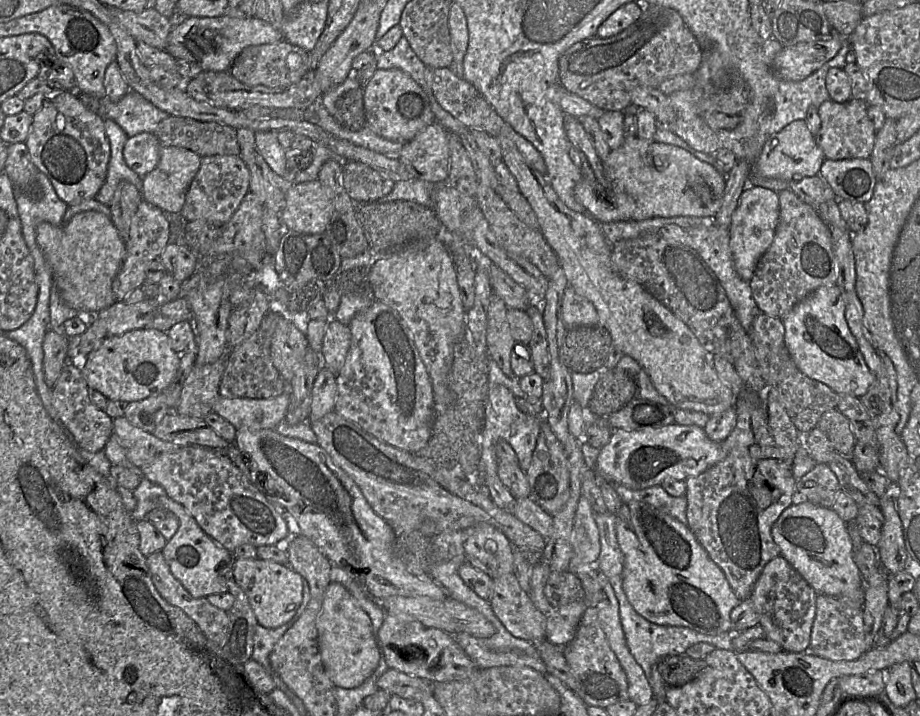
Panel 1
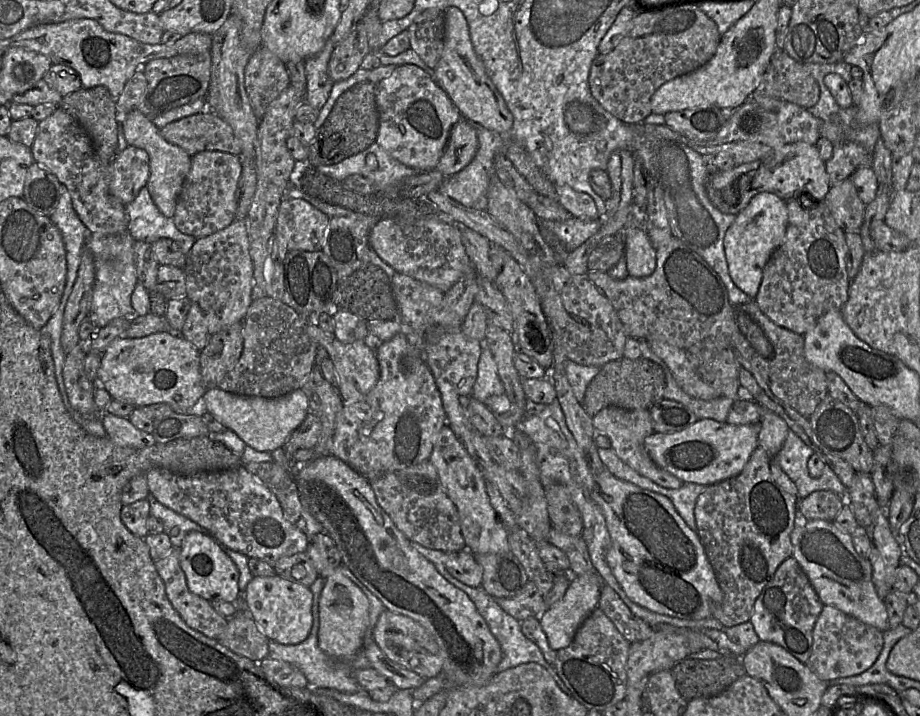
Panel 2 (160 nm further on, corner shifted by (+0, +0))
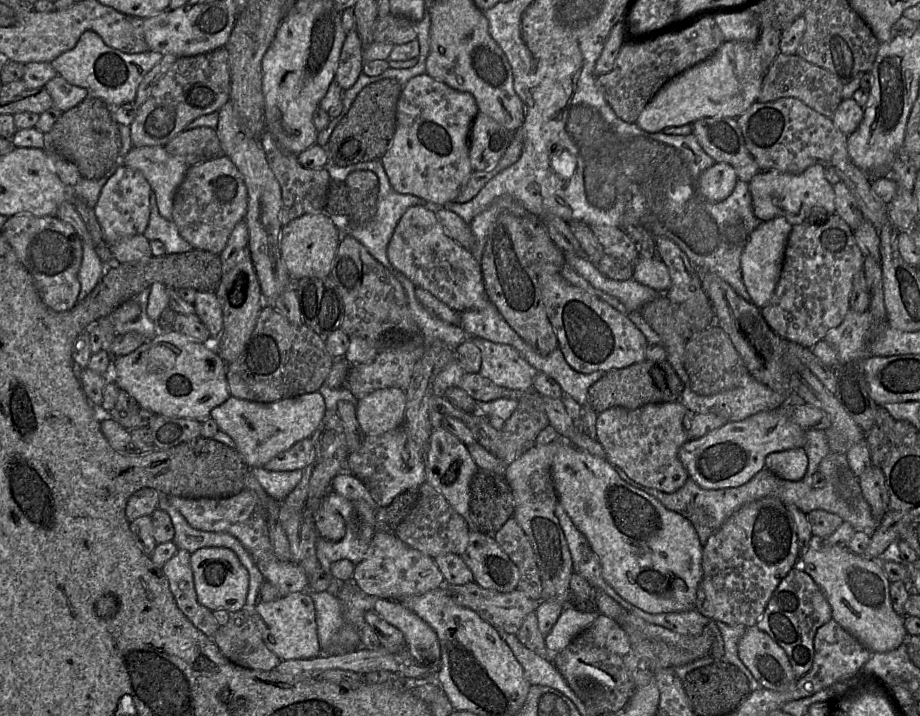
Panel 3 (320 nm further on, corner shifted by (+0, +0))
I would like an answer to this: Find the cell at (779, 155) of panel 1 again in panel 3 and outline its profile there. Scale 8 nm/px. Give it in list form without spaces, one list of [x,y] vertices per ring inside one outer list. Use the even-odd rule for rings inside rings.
[[[822,164],[812,165],[800,174],[761,170],[748,185],[754,214],[760,222],[783,217],[794,226],[807,222],[815,210],[823,209],[827,217],[836,212],[833,186],[825,178]]]

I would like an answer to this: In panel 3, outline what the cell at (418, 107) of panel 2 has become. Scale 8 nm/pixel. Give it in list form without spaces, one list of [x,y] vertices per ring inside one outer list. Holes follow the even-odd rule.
[[[427,73],[411,78],[397,103],[397,125],[391,146],[380,161],[392,188],[402,194],[416,196],[435,208],[447,207],[456,201],[474,169],[469,159],[470,129],[479,114],[475,98],[468,92],[455,90]]]

